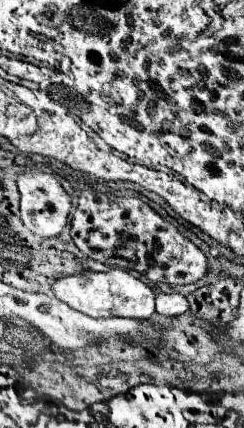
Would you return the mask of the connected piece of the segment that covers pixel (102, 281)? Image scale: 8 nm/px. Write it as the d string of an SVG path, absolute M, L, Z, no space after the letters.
M110 269L106 273L100 271L82 271L74 275L60 277L52 283L52 295L60 301L66 301L70 307L90 315L90 317L130 317L130 319L146 319L154 313L156 293L144 281L134 277L126 269Z

